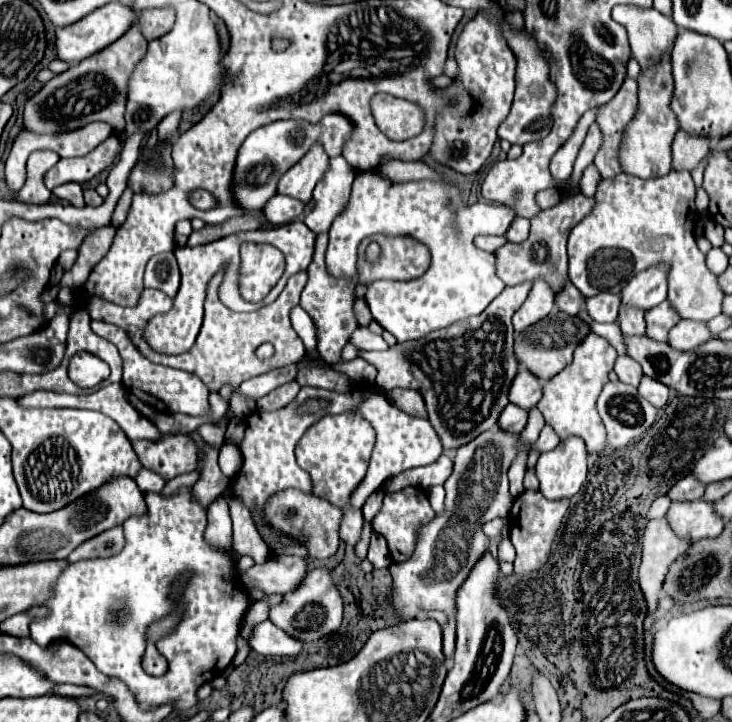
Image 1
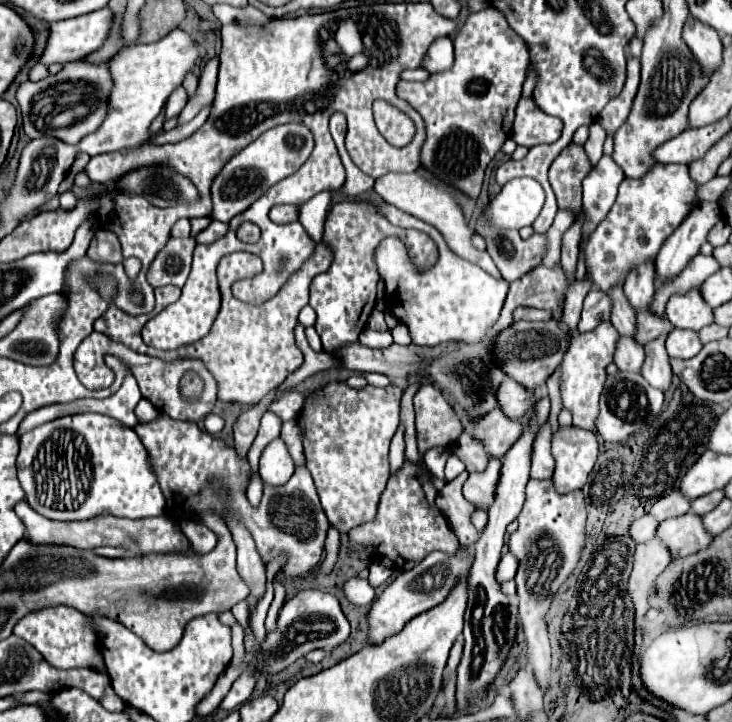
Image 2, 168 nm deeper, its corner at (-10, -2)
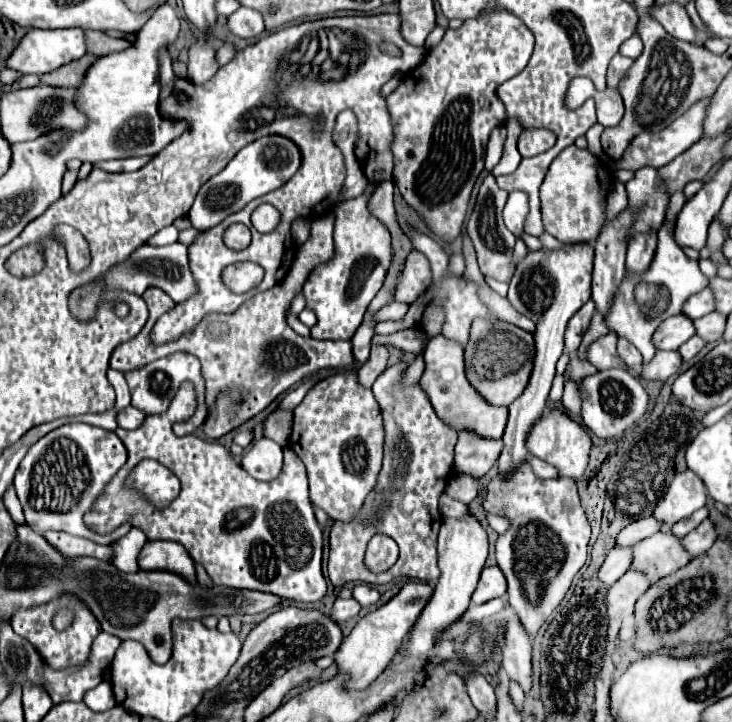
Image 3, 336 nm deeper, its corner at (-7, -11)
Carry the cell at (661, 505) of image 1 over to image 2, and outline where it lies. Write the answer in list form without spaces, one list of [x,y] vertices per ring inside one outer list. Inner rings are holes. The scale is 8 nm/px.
[[[644,515],[640,519],[636,519],[632,525],[630,525],[630,539],[638,545],[638,543],[646,543],[654,537],[654,531],[658,527],[658,521],[656,519],[650,519],[650,515]]]

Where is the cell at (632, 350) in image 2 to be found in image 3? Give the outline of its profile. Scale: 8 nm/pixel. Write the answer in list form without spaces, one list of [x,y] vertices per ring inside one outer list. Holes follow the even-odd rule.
[[[609,332],[607,336],[601,336],[599,340],[595,340],[589,346],[587,352],[589,362],[597,368],[597,370],[611,370],[611,368],[627,368],[623,364],[623,360],[619,360],[617,356],[617,336],[615,332]]]

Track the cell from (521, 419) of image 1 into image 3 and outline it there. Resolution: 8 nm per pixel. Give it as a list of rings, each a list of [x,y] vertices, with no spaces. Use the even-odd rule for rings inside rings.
[[[461,430],[459,442],[455,446],[455,468],[461,470],[461,474],[485,476],[495,466],[501,450],[501,440],[485,440],[469,430]]]

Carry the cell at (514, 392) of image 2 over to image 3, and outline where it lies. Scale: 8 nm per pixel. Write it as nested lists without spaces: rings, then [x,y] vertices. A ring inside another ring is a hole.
[[[435,336],[427,342],[423,358],[425,358],[425,372],[423,372],[419,384],[421,384],[423,392],[429,396],[437,416],[441,420],[445,420],[449,426],[453,426],[455,430],[469,428],[485,438],[501,438],[503,430],[507,426],[507,408],[487,404],[487,400],[483,400],[483,396],[479,396],[479,392],[475,392],[475,388],[471,388],[471,384],[465,376],[463,348],[453,340]]]

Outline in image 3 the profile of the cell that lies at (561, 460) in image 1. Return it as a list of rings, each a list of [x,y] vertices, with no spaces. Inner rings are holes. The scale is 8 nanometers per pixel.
[[[551,410],[545,416],[541,416],[541,420],[533,426],[531,436],[527,440],[527,448],[529,454],[553,464],[559,472],[561,478],[571,478],[571,480],[579,480],[589,464],[589,452],[591,452],[591,438],[589,434],[583,430],[581,424],[573,422],[571,418],[567,418],[565,412],[559,410]]]

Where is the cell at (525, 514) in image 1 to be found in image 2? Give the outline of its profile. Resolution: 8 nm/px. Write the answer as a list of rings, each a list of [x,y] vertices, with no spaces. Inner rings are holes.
[[[530,479],[526,485],[526,503],[518,515],[518,529],[510,535],[510,553],[518,559],[516,589],[520,597],[520,621],[528,641],[526,661],[532,667],[540,687],[550,679],[550,643],[546,631],[546,613],[558,587],[576,569],[586,539],[586,503],[582,491],[560,495],[552,479]]]

